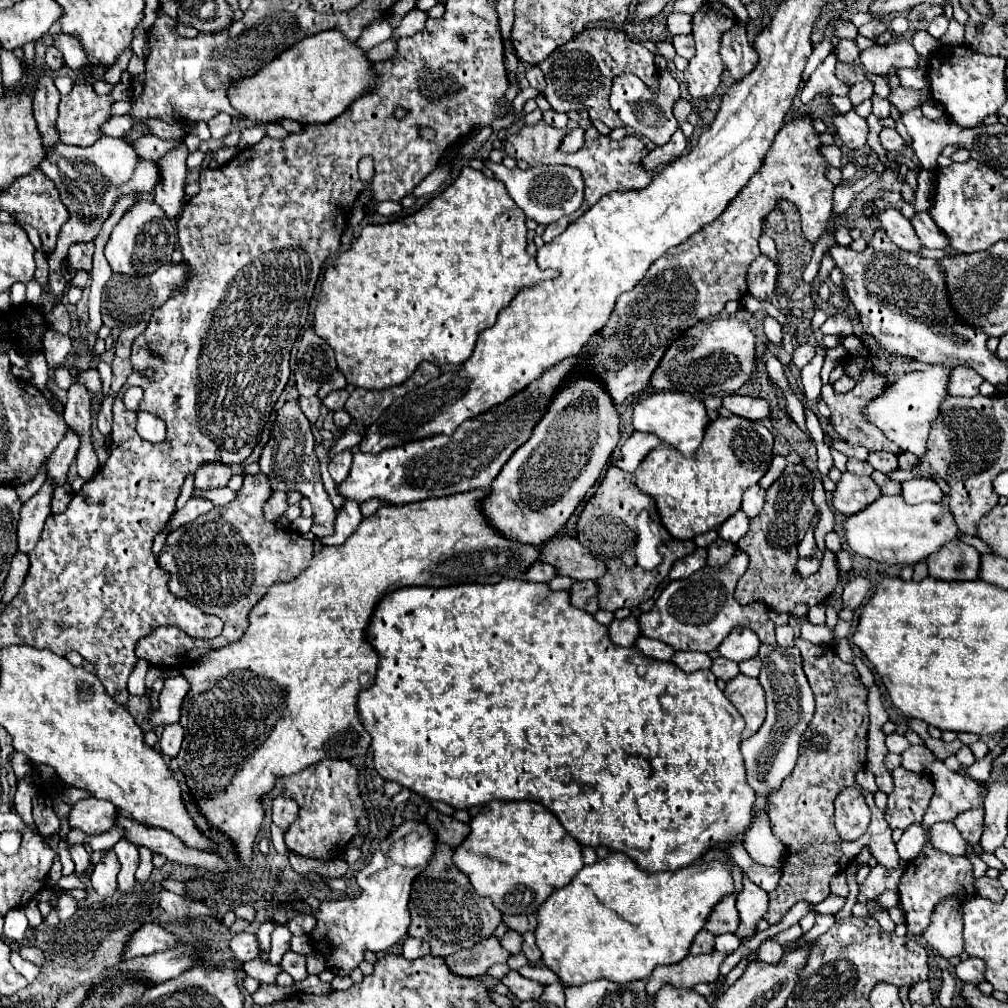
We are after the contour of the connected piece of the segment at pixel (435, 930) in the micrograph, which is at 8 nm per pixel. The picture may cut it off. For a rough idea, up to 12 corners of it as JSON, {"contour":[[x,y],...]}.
{"contour":[[437,843],[411,891],[409,935],[447,957],[493,935],[499,909]]}

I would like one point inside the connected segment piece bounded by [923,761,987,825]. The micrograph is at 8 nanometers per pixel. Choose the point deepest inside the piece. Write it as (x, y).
(954, 793)

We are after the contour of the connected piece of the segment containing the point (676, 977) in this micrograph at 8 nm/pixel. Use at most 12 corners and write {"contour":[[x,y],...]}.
{"contour":[[687,955],[657,965],[647,979],[653,999],[661,985],[713,983],[727,955]]}

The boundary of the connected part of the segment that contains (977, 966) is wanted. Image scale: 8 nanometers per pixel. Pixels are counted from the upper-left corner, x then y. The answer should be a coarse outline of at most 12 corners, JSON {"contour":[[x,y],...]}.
{"contour":[[969,957],[955,967],[955,975],[979,985],[985,979],[987,963]]}

